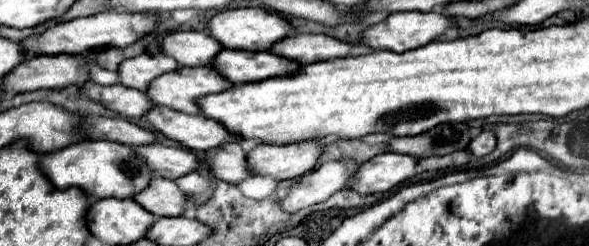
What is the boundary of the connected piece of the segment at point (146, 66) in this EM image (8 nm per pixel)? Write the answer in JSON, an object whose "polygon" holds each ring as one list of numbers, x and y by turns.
{"polygon":[[143,53,137,57,125,59,119,65,117,75,119,75,121,85,145,91,147,87,133,87,133,85,149,85,153,81,153,77,159,77,159,75,163,75,167,71,175,71,175,69,179,69,179,63,175,59,171,59,163,53,157,53,157,55]]}

